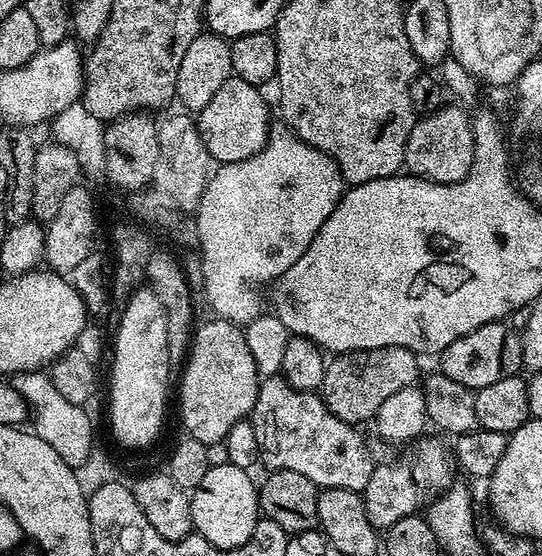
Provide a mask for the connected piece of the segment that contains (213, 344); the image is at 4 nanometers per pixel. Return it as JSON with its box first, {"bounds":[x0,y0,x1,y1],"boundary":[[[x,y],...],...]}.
{"bounds":[180,320,262,446],"boundary":[[[211,320],[205,325],[195,326],[190,337],[190,352],[183,366],[184,378],[180,381],[180,421],[184,424],[183,432],[206,446],[223,442],[230,429],[251,414],[262,380],[244,338],[244,329],[233,321]]]}

